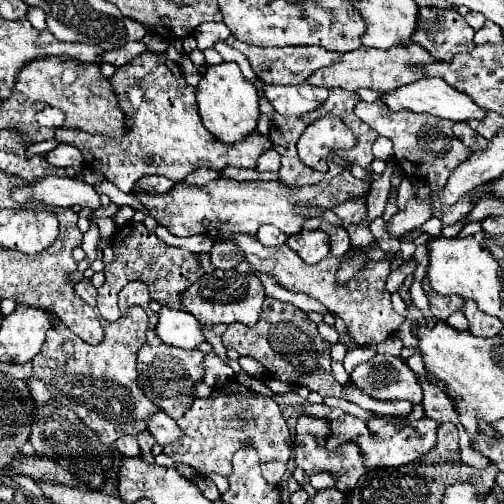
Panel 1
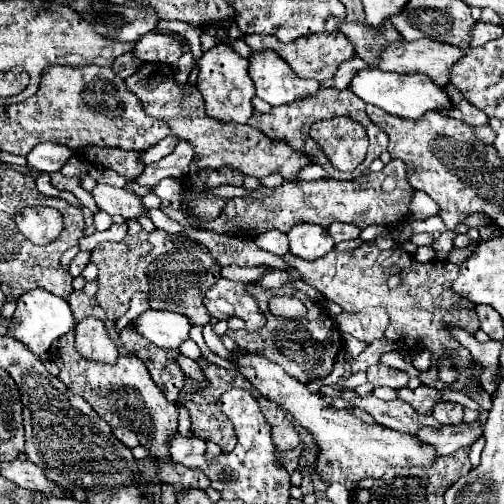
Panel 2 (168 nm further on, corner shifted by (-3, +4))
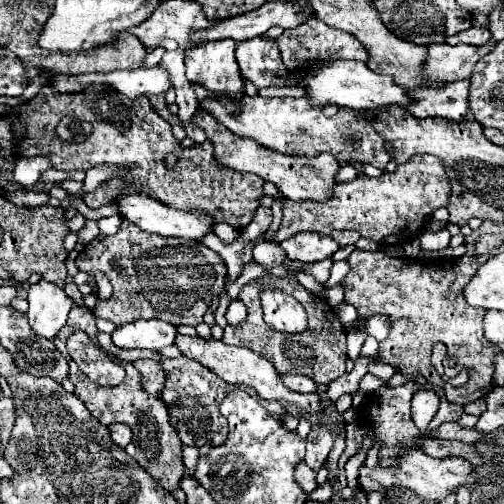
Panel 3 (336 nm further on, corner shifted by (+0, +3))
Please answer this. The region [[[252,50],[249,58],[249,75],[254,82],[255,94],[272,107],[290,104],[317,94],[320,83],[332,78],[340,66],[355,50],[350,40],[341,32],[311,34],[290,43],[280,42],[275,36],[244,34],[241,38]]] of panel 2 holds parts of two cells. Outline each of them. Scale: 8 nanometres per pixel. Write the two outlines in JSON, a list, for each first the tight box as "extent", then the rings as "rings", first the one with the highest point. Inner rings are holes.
[{"extent":[241,32,355,82],"rings":[[[341,32],[332,34],[311,34],[310,36],[300,37],[290,43],[280,42],[275,36],[244,34],[241,38],[246,45],[250,47],[252,53],[261,53],[264,50],[272,50],[290,66],[292,72],[300,79],[314,79],[318,82],[324,82],[332,78],[340,66],[341,62],[345,62],[353,54],[355,50],[350,40]]]},{"extent":[249,50,321,107],"rings":[[[272,50],[252,53],[249,58],[249,75],[254,82],[256,96],[272,107],[290,104],[321,90],[321,82],[298,78],[290,66]]]}]

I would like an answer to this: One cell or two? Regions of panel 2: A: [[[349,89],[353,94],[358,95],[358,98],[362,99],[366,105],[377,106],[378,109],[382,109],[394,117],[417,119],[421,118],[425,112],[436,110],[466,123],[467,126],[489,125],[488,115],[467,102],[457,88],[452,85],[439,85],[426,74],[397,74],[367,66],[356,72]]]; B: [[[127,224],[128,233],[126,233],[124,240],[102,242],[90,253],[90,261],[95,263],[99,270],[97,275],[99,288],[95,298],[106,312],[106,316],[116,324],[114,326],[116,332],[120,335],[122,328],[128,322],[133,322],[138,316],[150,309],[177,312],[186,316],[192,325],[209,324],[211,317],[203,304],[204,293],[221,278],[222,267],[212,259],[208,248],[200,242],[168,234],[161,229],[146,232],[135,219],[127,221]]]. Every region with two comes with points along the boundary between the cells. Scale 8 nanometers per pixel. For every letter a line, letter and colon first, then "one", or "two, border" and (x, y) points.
A: two, border (447, 85), (445, 89), (452, 105), (449, 109), (442, 111)
B: two, border (150, 308), (148, 296), (141, 290), (138, 290), (130, 298), (125, 313), (114, 321)

